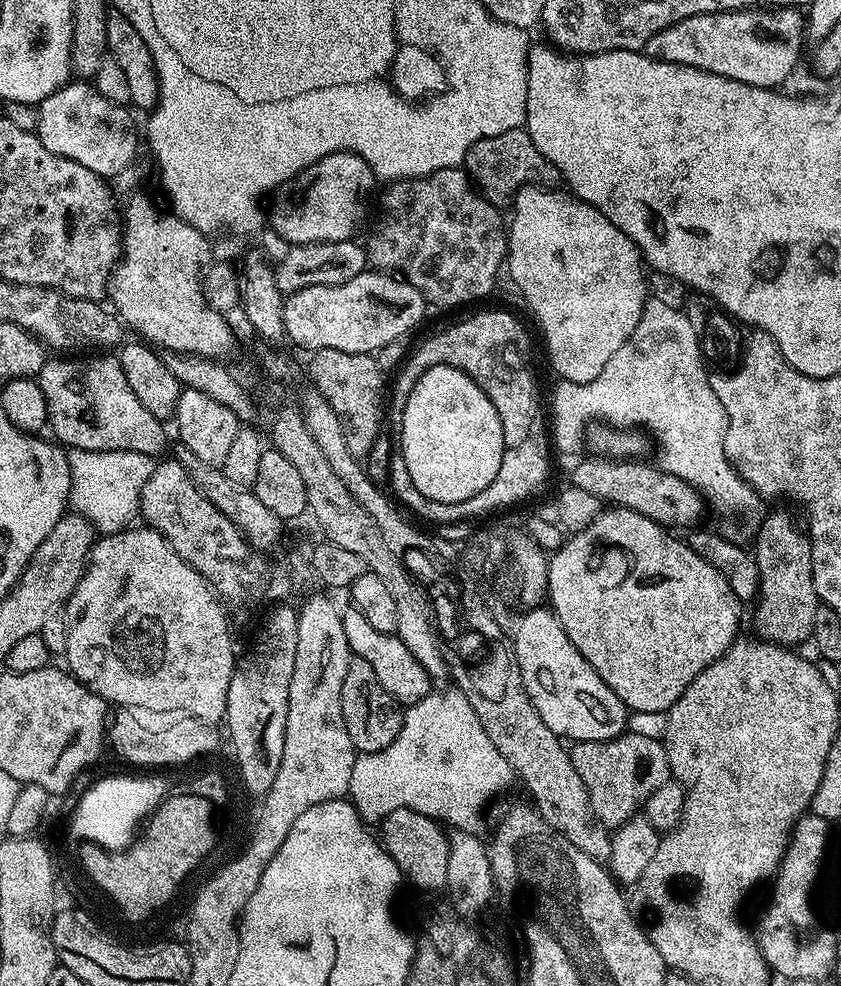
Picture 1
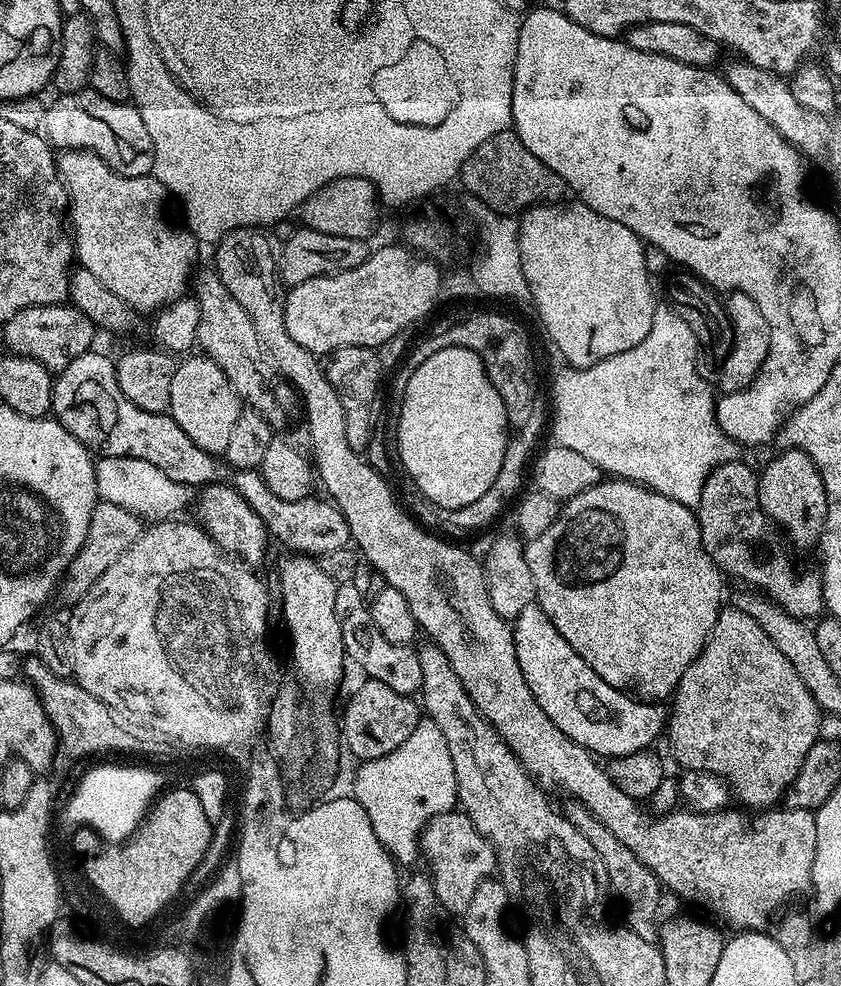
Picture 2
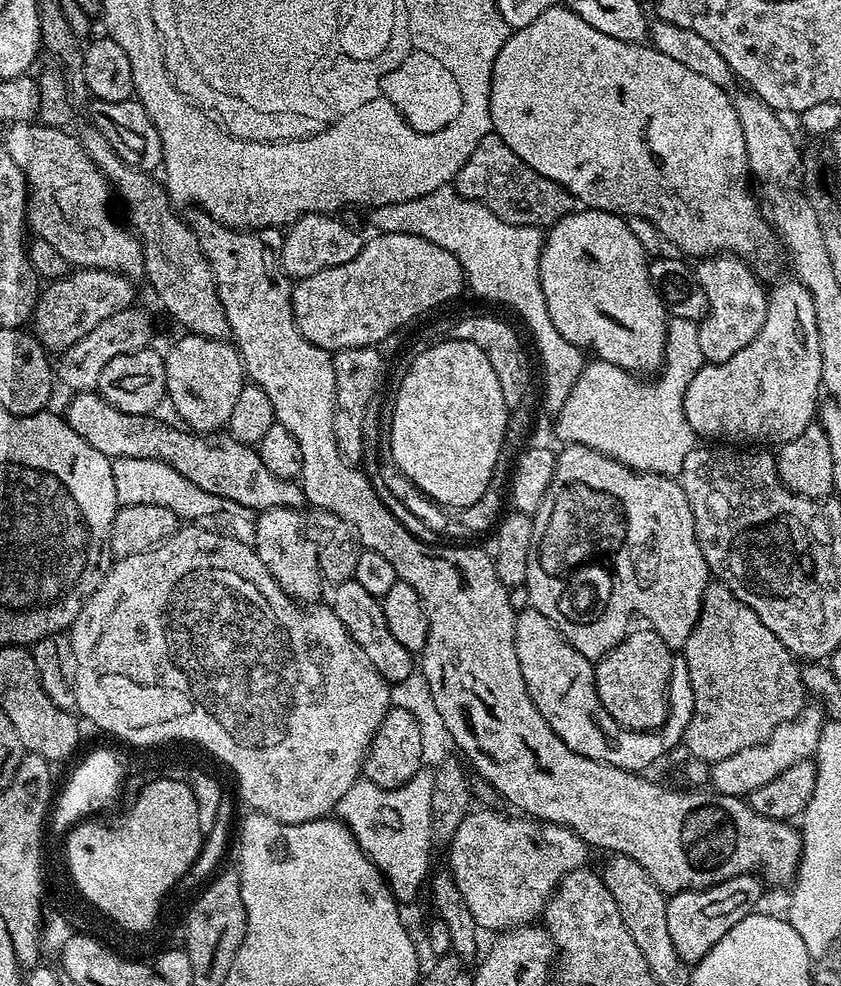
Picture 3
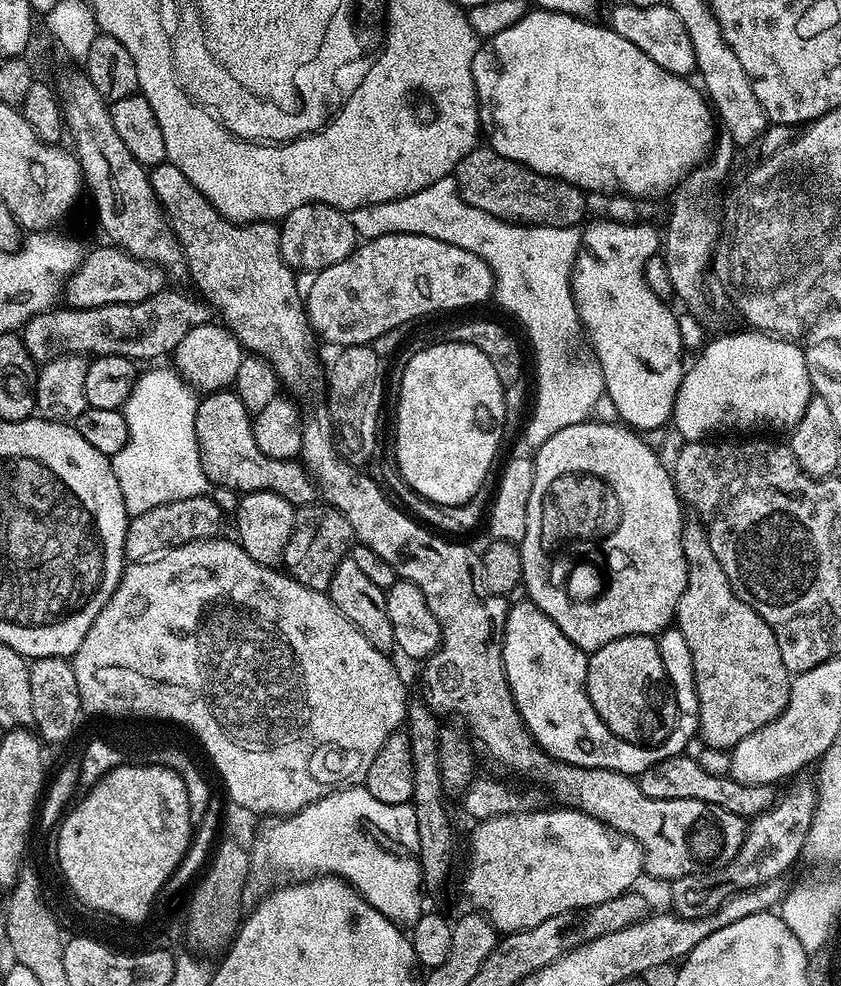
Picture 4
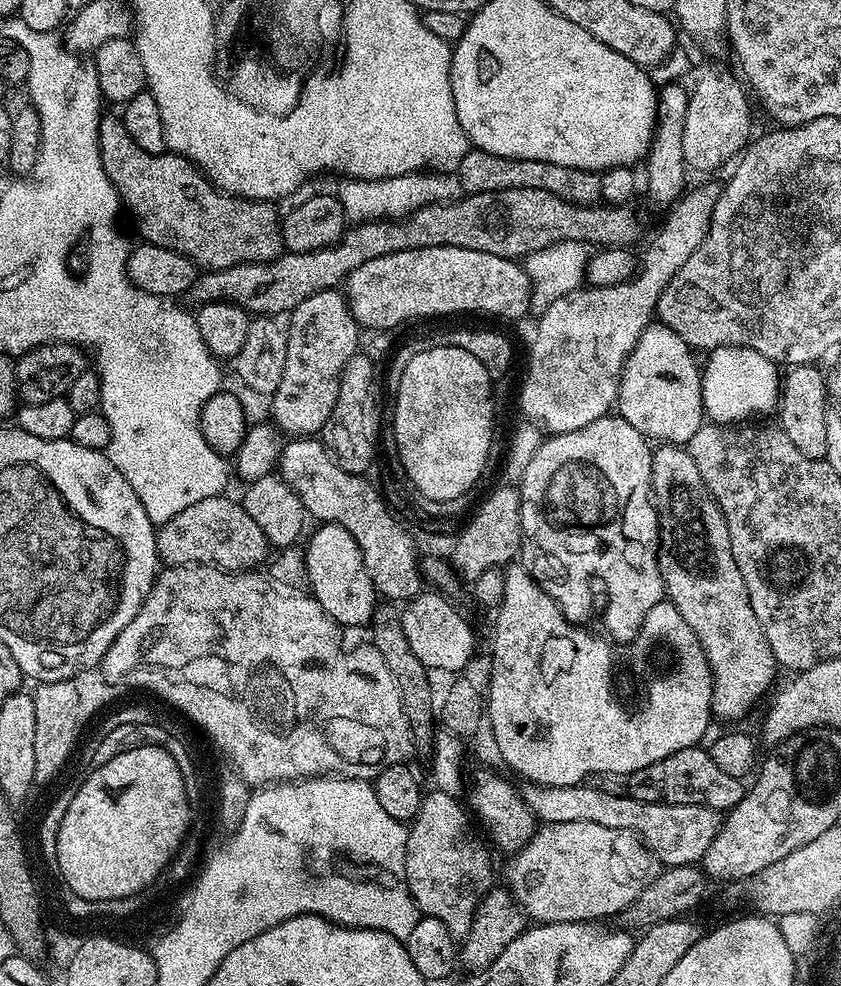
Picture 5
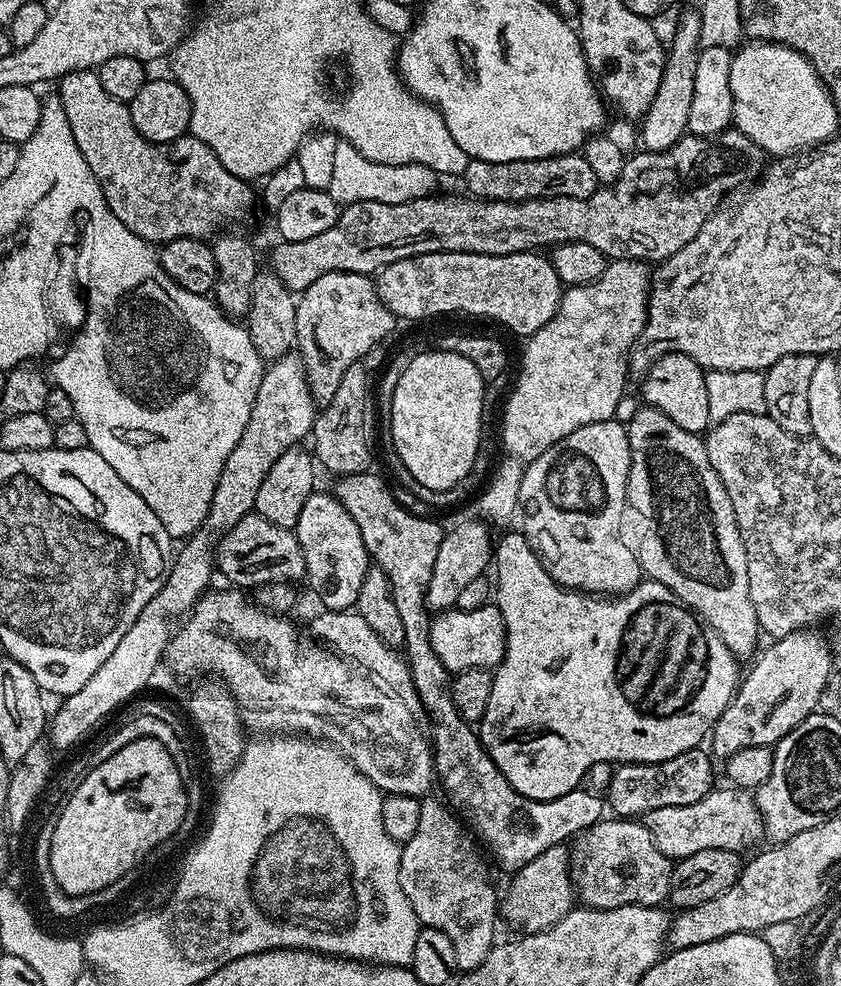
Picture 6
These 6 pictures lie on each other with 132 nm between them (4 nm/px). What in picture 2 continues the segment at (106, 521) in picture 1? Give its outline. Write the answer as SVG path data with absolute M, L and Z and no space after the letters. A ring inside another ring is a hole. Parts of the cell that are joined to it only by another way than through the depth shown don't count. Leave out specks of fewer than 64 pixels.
M100 456L95 461L95 466L97 497L106 502L114 502L114 506L122 506L122 510L130 510L141 522L171 520L179 517L183 513L180 511L188 504L189 485L179 484L170 478L166 478L166 474L162 474L162 470L158 470L158 466L150 466L150 462L142 462L142 458L134 458L133 456Z

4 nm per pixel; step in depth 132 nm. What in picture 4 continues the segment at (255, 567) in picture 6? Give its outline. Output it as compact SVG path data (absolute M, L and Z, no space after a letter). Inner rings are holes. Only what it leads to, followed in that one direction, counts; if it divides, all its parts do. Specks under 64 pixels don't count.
M205 494L194 498L182 498L178 502L166 502L146 510L146 514L131 517L126 532L125 557L129 561L139 562L167 554L171 548L189 544L192 540L211 540L221 535L220 527L224 524L224 512Z

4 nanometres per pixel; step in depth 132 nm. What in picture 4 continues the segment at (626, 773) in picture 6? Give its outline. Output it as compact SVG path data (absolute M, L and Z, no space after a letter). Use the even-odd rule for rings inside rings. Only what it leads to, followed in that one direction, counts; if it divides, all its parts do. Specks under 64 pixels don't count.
M681 754L662 758L662 762L654 762L650 770L646 770L638 778L642 794L646 798L662 798L663 800L697 800L707 804L716 804L722 810L730 810L730 814L738 814L745 818L755 818L776 803L778 792L770 784L740 784L731 776L715 776L698 766L695 755Z

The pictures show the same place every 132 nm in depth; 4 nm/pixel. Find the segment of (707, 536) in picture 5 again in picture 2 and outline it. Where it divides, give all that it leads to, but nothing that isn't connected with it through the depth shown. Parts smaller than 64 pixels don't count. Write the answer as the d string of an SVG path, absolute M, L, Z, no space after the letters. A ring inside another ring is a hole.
M735 606L721 607L706 646L698 654L698 658L694 662L690 662L690 666L686 666L675 693L671 697L671 704L672 712L670 708L670 715L666 720L666 740L668 736L668 744L672 747L672 756L681 764L679 767L689 772L712 772L715 776L721 776L734 789L735 799L737 796L741 800L741 802L739 801L741 805L749 804L749 806L744 805L749 809L756 808L752 810L768 810L781 803L784 793L788 791L794 778L798 778L798 770L802 766L810 746L814 746L817 740L821 739L822 713L818 702L814 702L814 698L805 683L802 682L802 678L798 678L798 670L794 670L794 666L790 666L790 662L786 662L782 650L778 650L778 646L774 646L774 642L770 642L770 634L766 634L766 630L762 630L762 626L758 626L758 622L754 622L754 618L750 618L750 614L738 610Z

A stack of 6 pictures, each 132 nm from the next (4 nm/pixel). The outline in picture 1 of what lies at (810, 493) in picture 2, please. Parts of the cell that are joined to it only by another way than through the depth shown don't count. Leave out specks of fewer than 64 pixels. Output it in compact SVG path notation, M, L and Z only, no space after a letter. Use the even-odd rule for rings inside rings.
M769 511L764 517L754 541L760 591L755 601L755 635L772 644L800 646L812 635L814 614L822 607L814 586L812 542L803 527L792 521L788 512Z

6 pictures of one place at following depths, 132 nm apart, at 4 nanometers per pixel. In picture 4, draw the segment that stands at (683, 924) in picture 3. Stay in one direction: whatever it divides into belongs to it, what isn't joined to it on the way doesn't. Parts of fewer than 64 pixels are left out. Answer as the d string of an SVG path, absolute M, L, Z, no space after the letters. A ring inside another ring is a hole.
M800 774L787 785L785 792L779 793L776 803L760 813L747 825L744 844L736 859L722 868L707 872L696 872L693 876L683 876L671 881L672 904L676 915L687 920L702 918L718 910L722 902L726 902L735 892L743 892L746 888L757 888L771 880L780 880L783 872L797 859L801 859L804 843L810 834L810 826L816 809L817 781Z

